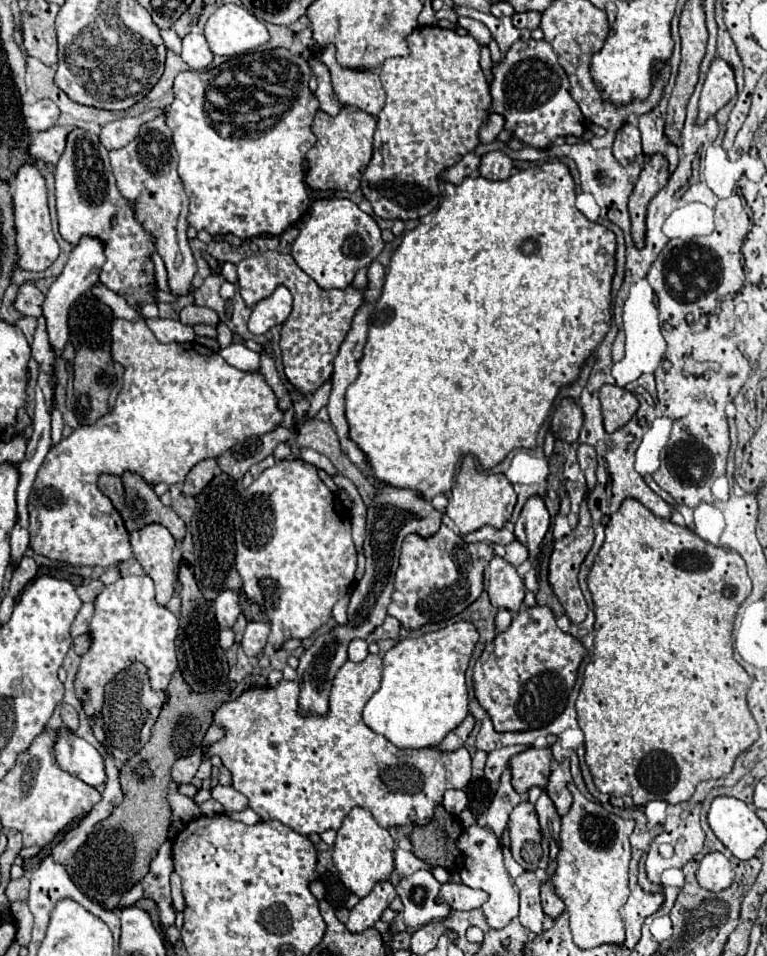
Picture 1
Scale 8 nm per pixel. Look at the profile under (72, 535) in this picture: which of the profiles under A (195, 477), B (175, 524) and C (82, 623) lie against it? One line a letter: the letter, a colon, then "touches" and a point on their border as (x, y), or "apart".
A: touches (194, 466)
B: touches (138, 474)
C: apart

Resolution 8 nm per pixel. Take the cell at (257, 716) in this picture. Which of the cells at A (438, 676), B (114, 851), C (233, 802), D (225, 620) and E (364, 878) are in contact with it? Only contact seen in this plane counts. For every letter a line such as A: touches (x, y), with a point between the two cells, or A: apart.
A: touches (378, 732)
B: touches (216, 709)
C: touches (242, 794)
D: apart
E: touches (368, 812)

